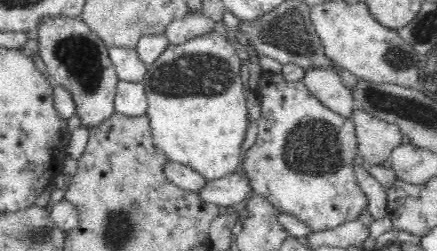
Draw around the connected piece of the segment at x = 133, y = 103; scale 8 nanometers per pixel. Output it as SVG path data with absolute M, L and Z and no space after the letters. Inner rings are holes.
M118 80L116 84L115 111L134 117L146 114L147 95L143 82Z

